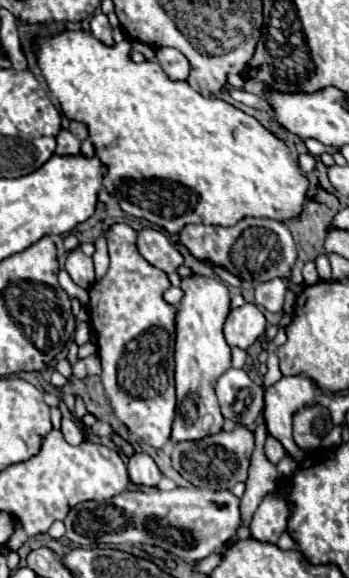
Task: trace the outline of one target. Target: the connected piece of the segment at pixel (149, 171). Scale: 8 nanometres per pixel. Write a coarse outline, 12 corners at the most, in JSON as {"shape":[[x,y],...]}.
{"shape":[[34,38],[120,208],[186,224],[300,214],[258,120],[130,42]]}

